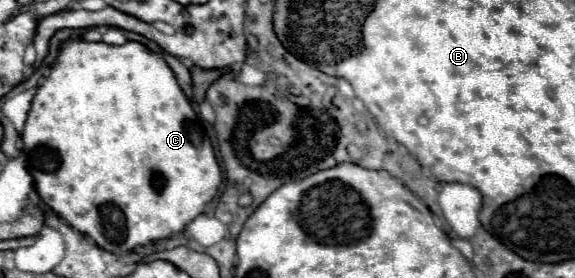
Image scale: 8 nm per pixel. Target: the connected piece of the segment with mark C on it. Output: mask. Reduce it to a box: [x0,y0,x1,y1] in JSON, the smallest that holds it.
[21,40,223,254]

